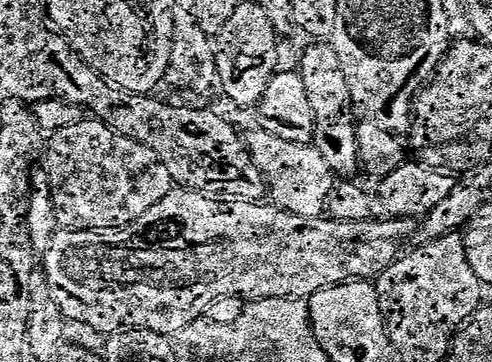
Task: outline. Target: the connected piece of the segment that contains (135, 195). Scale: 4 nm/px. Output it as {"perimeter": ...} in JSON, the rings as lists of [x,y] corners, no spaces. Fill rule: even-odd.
{"perimeter":[[[84,118],[73,126],[65,126],[65,130],[50,133],[45,144],[45,160],[46,156],[45,169],[51,176],[52,198],[58,215],[63,218],[68,216],[72,225],[83,230],[134,225],[142,221],[145,213],[173,190],[171,174],[155,151],[141,142],[133,142],[133,138],[117,134],[117,130],[102,120]]]}

